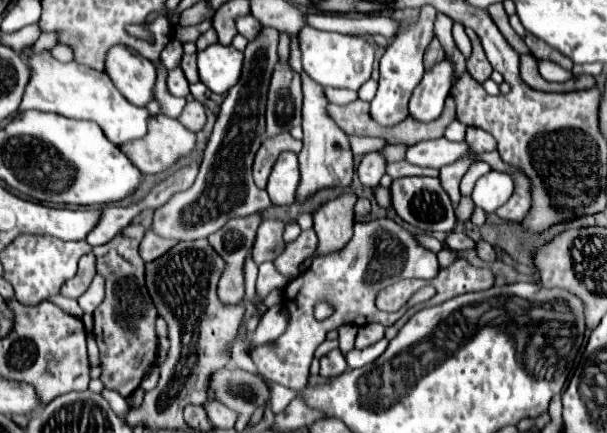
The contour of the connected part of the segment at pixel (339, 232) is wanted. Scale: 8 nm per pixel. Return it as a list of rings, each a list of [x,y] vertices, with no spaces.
[[[347,190],[335,200],[323,204],[313,214],[315,232],[319,238],[317,254],[327,254],[341,248],[353,235],[354,216],[351,208],[357,202],[357,194]]]

